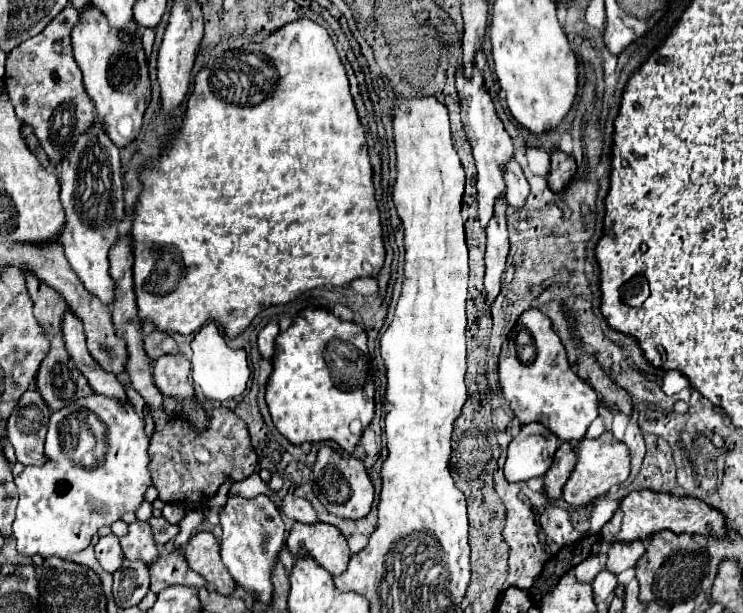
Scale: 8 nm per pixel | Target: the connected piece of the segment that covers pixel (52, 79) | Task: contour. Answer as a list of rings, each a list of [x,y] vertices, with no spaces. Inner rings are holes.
[[[65,7],[39,35],[27,39],[7,55],[5,87],[15,105],[15,113],[25,125],[35,129],[49,161],[63,161],[63,155],[73,147],[77,137],[95,121],[95,107],[85,93],[81,71],[73,59],[71,29],[79,21],[79,11]]]

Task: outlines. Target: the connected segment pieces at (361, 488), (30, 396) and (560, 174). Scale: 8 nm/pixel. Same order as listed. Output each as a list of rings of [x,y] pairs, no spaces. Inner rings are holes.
[[[323,445],[311,467],[313,471],[313,493],[329,513],[343,515],[349,519],[361,519],[369,513],[373,503],[373,483],[361,459],[341,457],[331,445]]]
[[[37,389],[27,391],[7,421],[7,437],[15,447],[17,461],[23,465],[43,465],[47,461],[43,453],[49,407]]]
[[[561,149],[551,151],[551,169],[549,169],[547,181],[555,193],[563,191],[571,183],[575,171],[577,171],[577,165],[575,165],[575,159],[571,155],[563,153]]]

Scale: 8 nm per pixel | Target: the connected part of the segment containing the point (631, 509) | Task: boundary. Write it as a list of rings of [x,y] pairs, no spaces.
[[[631,491],[619,505],[613,519],[601,529],[603,541],[635,541],[649,539],[653,533],[669,529],[673,533],[689,533],[701,537],[725,537],[725,515],[695,497],[675,497],[671,493]]]

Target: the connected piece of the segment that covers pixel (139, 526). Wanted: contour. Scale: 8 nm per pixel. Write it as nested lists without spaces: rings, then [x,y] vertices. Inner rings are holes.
[[[135,521],[129,525],[129,533],[125,537],[121,537],[121,549],[129,561],[139,559],[139,561],[151,565],[151,563],[155,563],[155,559],[159,559],[159,549],[153,541],[151,529],[143,521]]]

